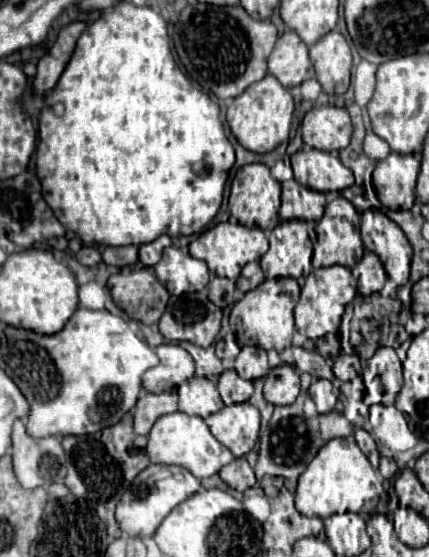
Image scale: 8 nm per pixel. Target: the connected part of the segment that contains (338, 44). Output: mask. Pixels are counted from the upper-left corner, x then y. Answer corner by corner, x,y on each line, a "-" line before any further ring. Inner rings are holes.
337,30
327,32
319,42
309,46
309,56
323,92
345,94
351,78
351,48

